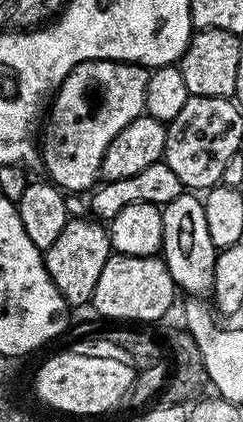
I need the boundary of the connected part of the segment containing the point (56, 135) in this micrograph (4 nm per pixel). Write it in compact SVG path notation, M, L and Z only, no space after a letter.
M85 61L75 67L54 94L40 133L40 157L42 153L42 161L46 164L45 176L70 195L81 189L89 190L99 180L108 143L112 143L112 139L116 139L116 135L120 135L120 131L124 131L132 119L143 116L149 82L150 73L143 66L128 61Z

